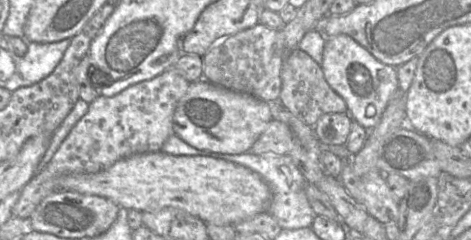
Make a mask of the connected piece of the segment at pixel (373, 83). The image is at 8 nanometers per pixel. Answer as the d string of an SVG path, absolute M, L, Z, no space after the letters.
M326 37L321 64L326 81L348 107L350 117L367 130L376 127L391 98L399 90L397 68L378 61L352 37Z

